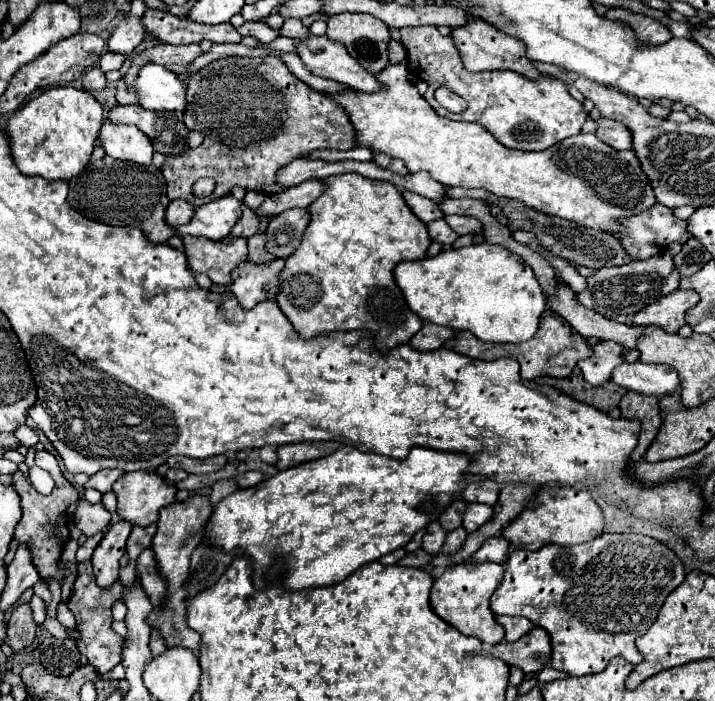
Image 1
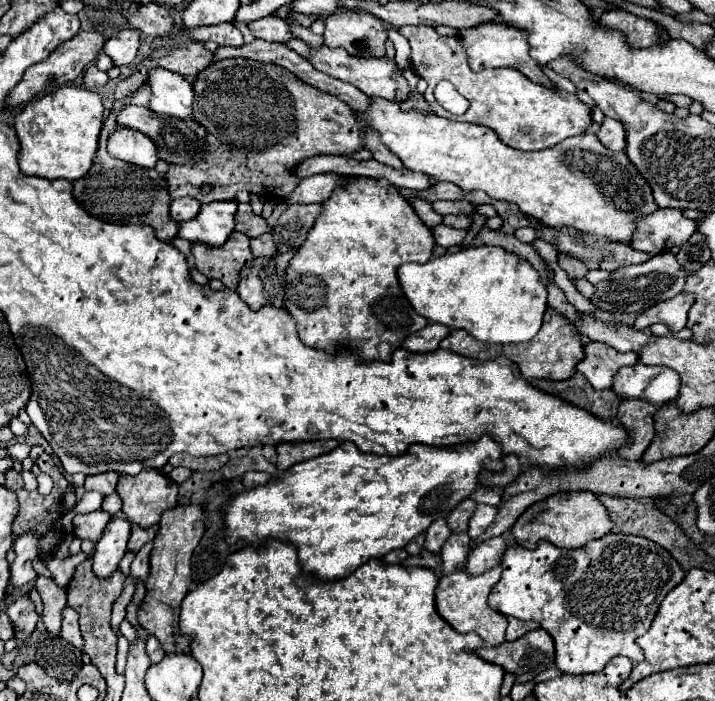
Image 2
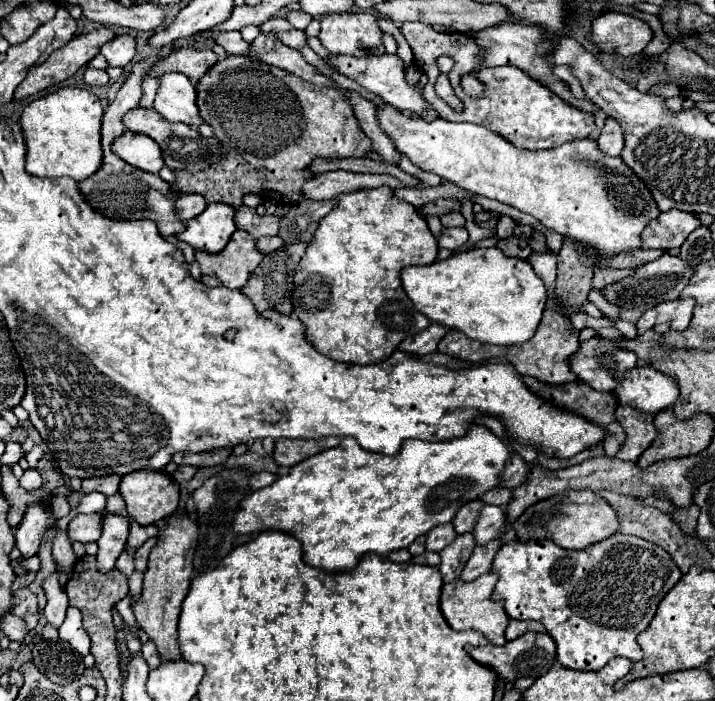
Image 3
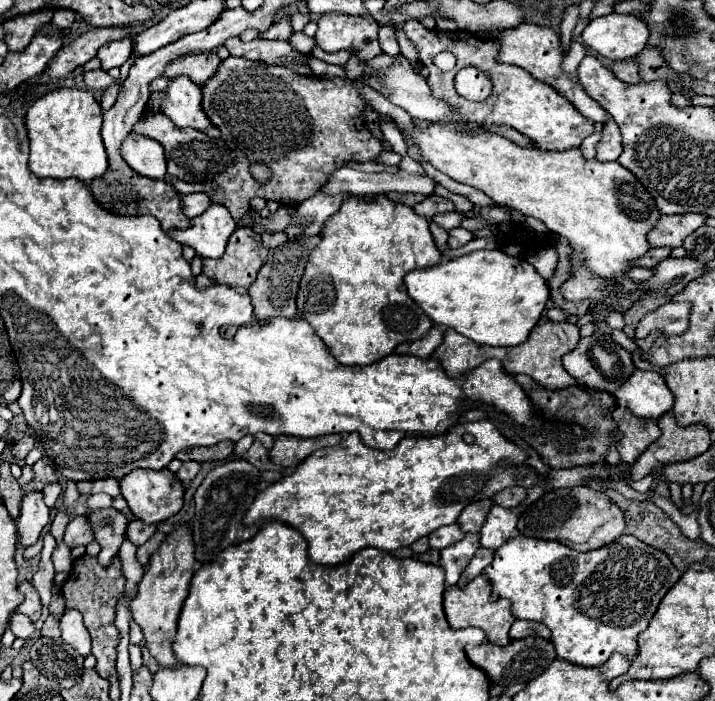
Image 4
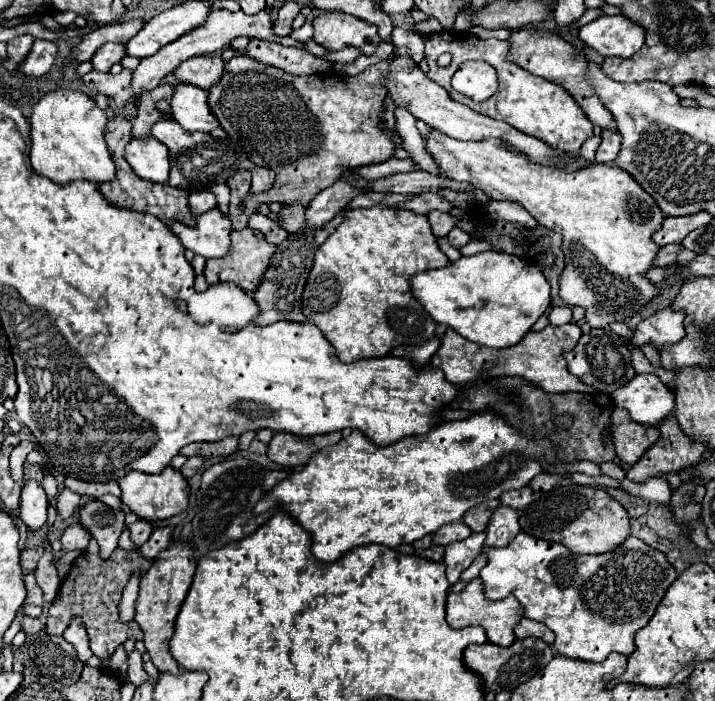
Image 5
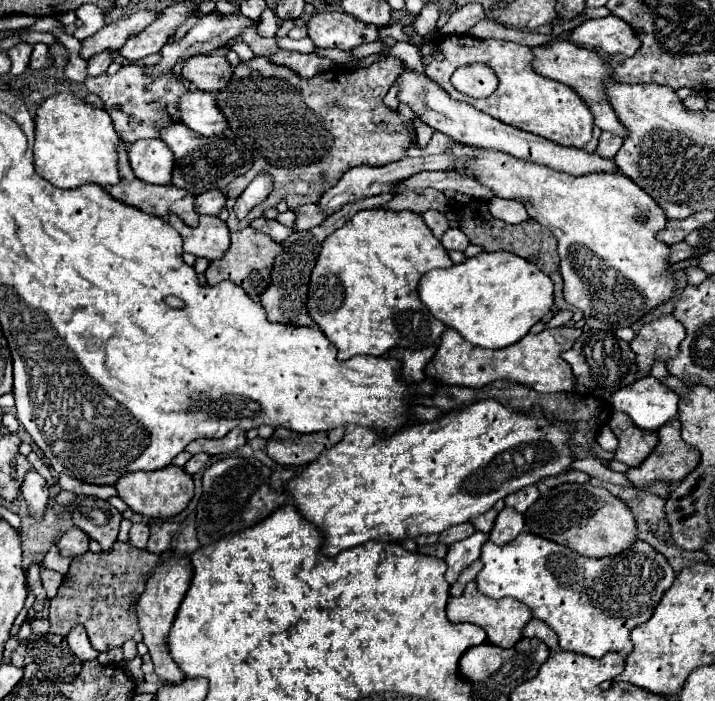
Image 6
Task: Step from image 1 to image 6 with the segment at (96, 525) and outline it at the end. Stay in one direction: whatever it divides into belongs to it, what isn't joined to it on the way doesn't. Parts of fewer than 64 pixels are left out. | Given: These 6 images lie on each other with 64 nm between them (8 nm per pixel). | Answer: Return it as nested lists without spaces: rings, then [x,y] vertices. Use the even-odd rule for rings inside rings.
[[[70,528],[62,534],[62,538],[56,542],[56,546],[62,556],[78,558],[88,552],[88,542],[90,542],[90,538],[80,528]]]

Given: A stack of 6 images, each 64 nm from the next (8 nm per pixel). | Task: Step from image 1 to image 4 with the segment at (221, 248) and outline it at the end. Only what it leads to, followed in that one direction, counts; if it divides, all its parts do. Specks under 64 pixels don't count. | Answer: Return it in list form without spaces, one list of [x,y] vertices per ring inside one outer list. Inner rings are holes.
[[[240,226],[230,236],[222,258],[202,258],[202,272],[216,284],[250,288],[266,256],[268,250],[260,244],[260,234],[256,234],[252,228]]]

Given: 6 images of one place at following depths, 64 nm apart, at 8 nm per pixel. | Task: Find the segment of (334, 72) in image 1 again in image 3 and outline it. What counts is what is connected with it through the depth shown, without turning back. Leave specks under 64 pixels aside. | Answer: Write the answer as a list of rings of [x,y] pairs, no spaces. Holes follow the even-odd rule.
[[[382,54],[382,56],[370,56],[370,58],[354,58],[354,56],[336,56],[334,60],[330,60],[330,64],[334,68],[338,68],[342,74],[354,78],[360,86],[364,86],[366,90],[378,94],[386,104],[398,108],[398,110],[408,110],[416,116],[426,114],[432,106],[428,106],[428,100],[424,100],[422,96],[422,86],[420,84],[410,84],[406,80],[406,68],[404,62],[398,56],[390,56],[390,54]]]

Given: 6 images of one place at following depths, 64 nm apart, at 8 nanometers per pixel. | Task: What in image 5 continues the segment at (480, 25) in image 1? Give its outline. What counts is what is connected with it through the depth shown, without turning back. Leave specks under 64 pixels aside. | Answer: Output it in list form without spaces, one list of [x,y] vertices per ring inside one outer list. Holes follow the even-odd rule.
[[[514,30],[510,36],[512,42],[512,54],[510,58],[520,64],[524,70],[546,78],[550,82],[560,84],[562,88],[566,88],[572,98],[582,106],[582,110],[586,112],[586,116],[590,118],[590,122],[594,126],[600,126],[602,130],[618,130],[616,128],[616,120],[612,118],[612,112],[608,112],[604,108],[604,104],[600,102],[600,98],[596,96],[594,88],[588,84],[588,64],[590,60],[586,58],[584,52],[578,52],[574,44],[566,42],[564,38],[560,38],[554,32],[540,32],[540,30]]]

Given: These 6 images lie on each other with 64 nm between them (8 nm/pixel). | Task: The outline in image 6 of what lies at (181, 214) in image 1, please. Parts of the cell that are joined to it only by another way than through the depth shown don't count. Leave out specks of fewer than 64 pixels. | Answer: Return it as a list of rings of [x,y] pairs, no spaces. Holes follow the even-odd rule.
[[[208,190],[208,192],[196,196],[196,212],[198,214],[220,216],[224,204],[226,204],[226,196],[220,190]]]

